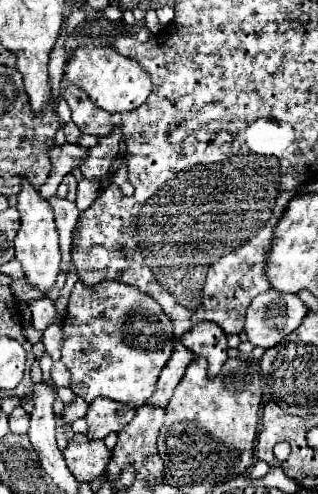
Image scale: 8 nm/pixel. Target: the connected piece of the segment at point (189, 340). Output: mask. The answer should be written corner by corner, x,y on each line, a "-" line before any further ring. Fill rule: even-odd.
202,322
194,330
186,332
180,342
196,356
208,360
208,376
214,378
222,364
228,360
228,342
224,330
214,322

